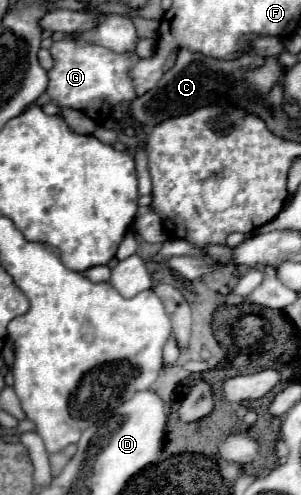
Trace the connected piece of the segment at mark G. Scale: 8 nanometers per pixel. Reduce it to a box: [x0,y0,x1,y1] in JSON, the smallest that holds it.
[48,33,140,121]

